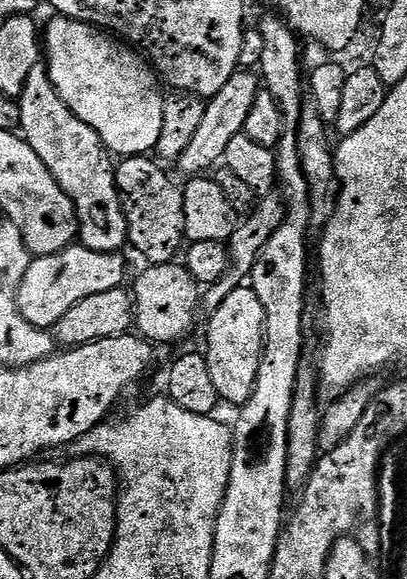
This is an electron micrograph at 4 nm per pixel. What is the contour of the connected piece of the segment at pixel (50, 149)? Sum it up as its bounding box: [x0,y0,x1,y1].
[18,65,128,253]

